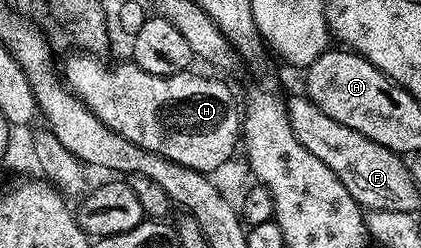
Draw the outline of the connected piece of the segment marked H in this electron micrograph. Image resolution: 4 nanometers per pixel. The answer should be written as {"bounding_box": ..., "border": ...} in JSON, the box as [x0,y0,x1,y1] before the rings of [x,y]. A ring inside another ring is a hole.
{"bounding_box":[61,51,241,174],"border":[[[86,51],[72,52],[72,57],[67,62],[62,62],[61,77],[68,89],[71,90],[75,96],[79,97],[85,103],[85,107],[89,107],[89,111],[93,111],[93,115],[97,115],[97,119],[101,123],[121,135],[125,139],[132,141],[134,145],[139,145],[142,149],[153,151],[157,155],[161,155],[165,159],[169,159],[173,163],[181,163],[185,167],[195,169],[198,173],[210,174],[211,171],[220,167],[226,161],[232,160],[236,156],[237,146],[241,141],[241,113],[237,108],[235,110],[235,97],[231,94],[231,89],[223,81],[214,81],[211,77],[202,77],[196,71],[188,71],[185,73],[175,73],[171,77],[162,77],[161,75],[149,75],[149,71],[141,71],[141,67],[137,67],[134,63],[126,63],[127,65],[111,65],[107,66],[103,59],[92,55]]]}

